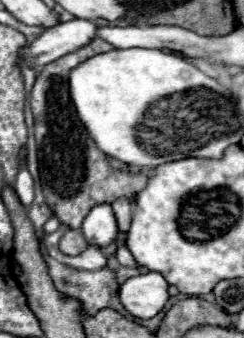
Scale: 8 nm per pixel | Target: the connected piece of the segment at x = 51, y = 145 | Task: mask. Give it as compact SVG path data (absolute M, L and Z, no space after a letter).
M92 39L86 47L80 47L78 51L44 65L30 93L42 191L44 191L46 203L50 205L54 215L60 219L60 223L70 227L70 231L60 239L60 251L68 255L78 255L84 251L84 235L80 227L92 207L100 203L114 203L114 199L122 199L122 197L132 201L148 183L148 177L144 173L132 175L132 173L114 169L106 161L106 155L96 147L88 131L80 123L74 111L74 105L70 101L70 95L68 95L70 69L86 61L88 57L94 57L110 49L114 49L110 43L102 39Z

